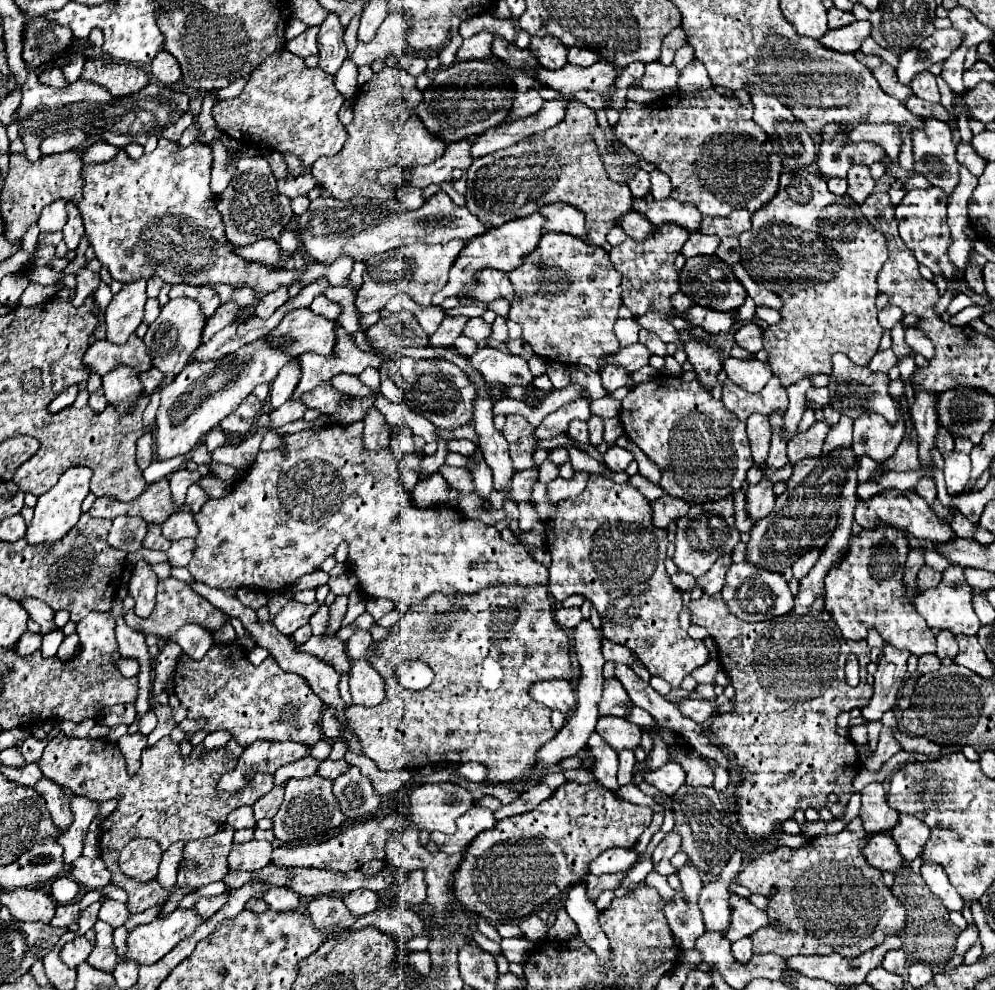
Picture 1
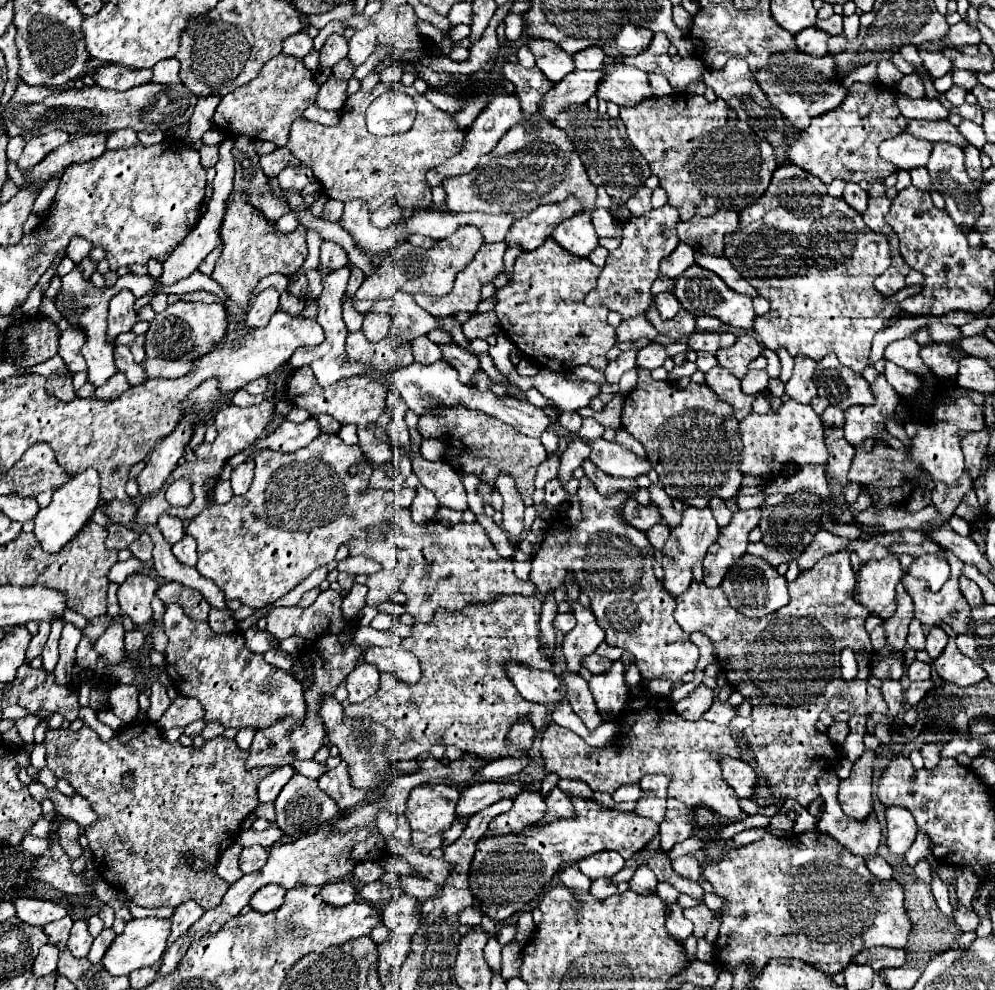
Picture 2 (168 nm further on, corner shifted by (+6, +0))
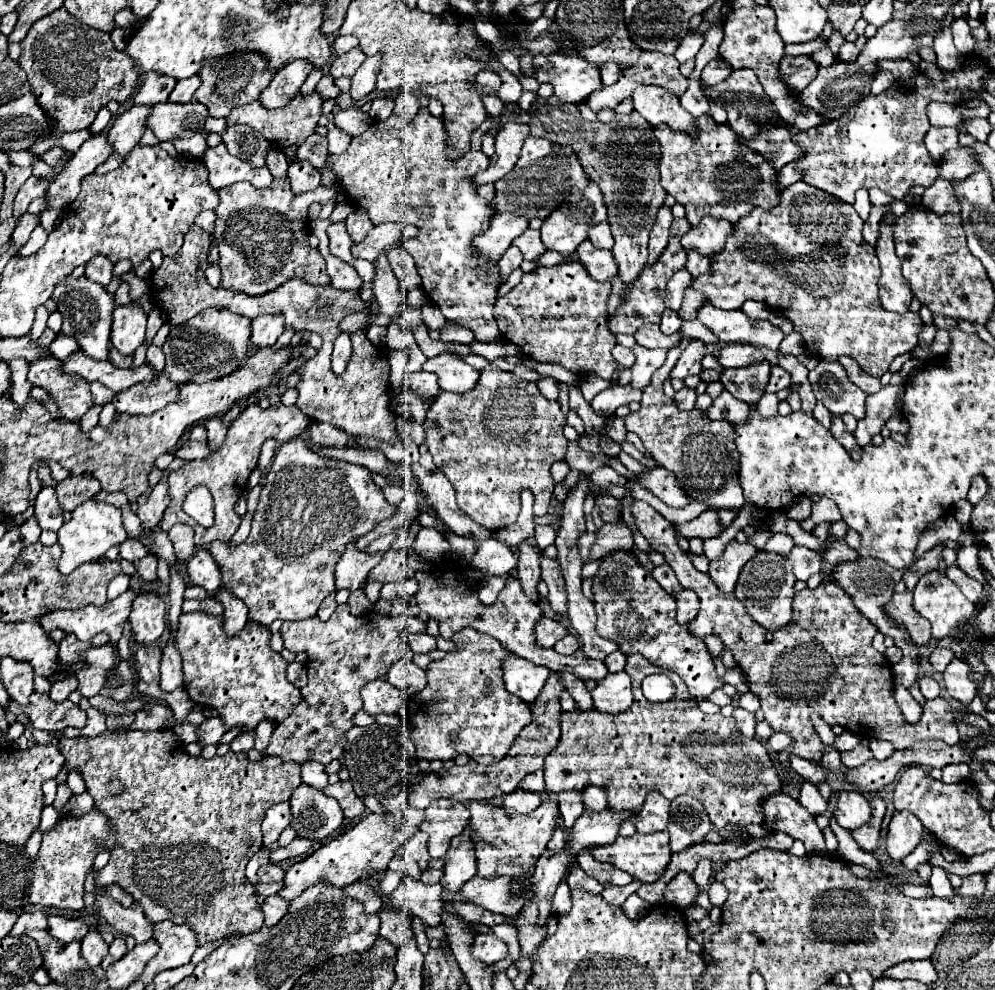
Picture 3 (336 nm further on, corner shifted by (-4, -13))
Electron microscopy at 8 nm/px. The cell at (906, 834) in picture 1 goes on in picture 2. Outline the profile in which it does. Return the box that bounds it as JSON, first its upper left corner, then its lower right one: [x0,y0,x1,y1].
[886,807,918,853]

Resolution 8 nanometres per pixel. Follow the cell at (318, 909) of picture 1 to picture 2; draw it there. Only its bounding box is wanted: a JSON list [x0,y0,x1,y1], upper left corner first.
[322,881,356,905]

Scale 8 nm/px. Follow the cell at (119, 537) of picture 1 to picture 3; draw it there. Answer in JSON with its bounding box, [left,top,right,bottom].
[120,538,148,560]

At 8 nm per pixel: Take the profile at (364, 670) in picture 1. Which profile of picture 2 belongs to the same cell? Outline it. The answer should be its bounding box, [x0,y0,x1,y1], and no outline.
[346,663,380,703]

